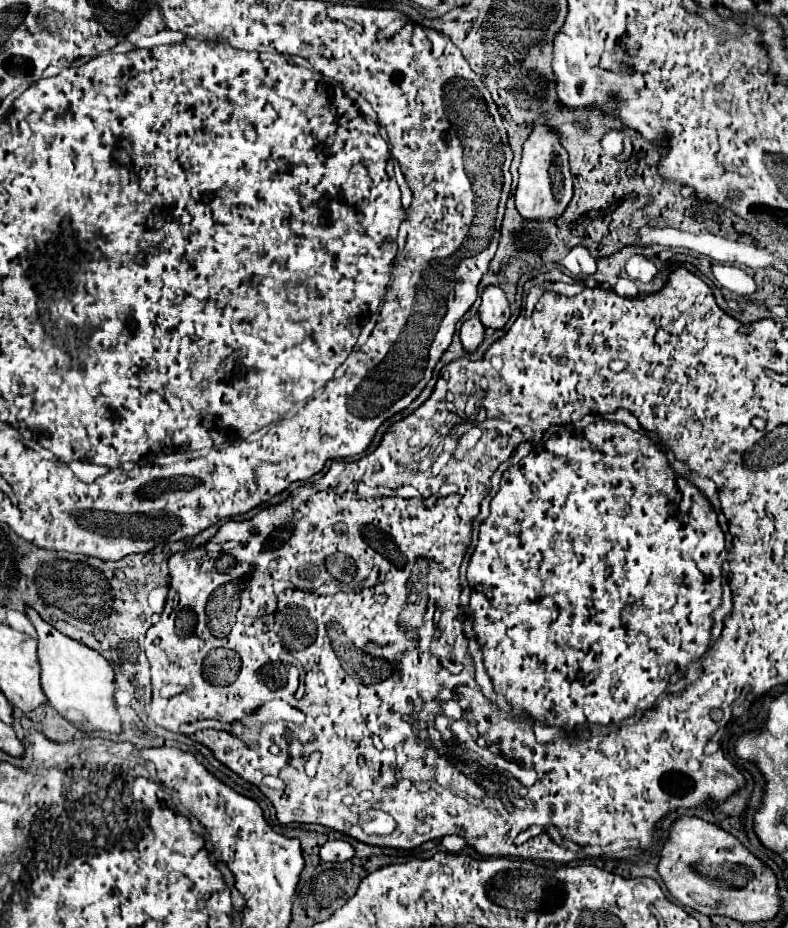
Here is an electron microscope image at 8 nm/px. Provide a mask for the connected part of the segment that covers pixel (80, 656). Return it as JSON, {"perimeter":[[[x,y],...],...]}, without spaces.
{"perimeter":[[[28,608],[26,614],[38,632],[38,658],[42,666],[40,676],[48,702],[58,710],[62,718],[66,718],[80,732],[88,734],[100,730],[108,734],[120,734],[122,722],[116,710],[114,670],[110,662],[104,660],[100,652],[60,634],[56,628],[46,624],[36,610]]]}

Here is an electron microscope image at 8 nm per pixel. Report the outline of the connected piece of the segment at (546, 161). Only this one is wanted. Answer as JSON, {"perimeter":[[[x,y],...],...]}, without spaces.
{"perimeter":[[[546,118],[534,124],[530,138],[524,144],[520,162],[520,182],[516,188],[516,210],[526,222],[560,218],[573,196],[573,179],[570,172],[568,153],[556,140],[556,132],[546,126]]]}

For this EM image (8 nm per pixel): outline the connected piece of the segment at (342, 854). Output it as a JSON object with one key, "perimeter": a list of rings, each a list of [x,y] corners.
{"perimeter":[[[332,840],[332,842],[326,842],[322,848],[320,848],[320,860],[322,862],[346,862],[354,856],[354,848],[352,844],[344,842],[344,840]]]}

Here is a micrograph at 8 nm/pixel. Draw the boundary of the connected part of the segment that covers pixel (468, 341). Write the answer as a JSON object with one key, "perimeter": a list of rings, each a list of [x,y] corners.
{"perimeter":[[[478,316],[466,320],[460,328],[460,342],[462,342],[464,352],[474,354],[478,350],[478,346],[482,344],[482,340],[484,340],[484,326],[478,320]]]}

